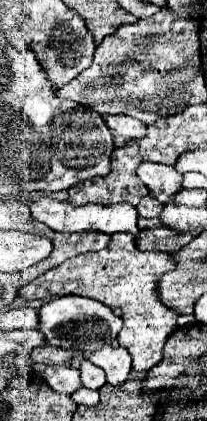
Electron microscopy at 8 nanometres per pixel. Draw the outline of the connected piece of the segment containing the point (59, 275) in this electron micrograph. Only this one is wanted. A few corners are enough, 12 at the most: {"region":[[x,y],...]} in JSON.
{"region":[[113,234],[21,288],[29,302],[77,294],[121,308],[118,343],[147,372],[179,312],[157,278],[175,268]]}

